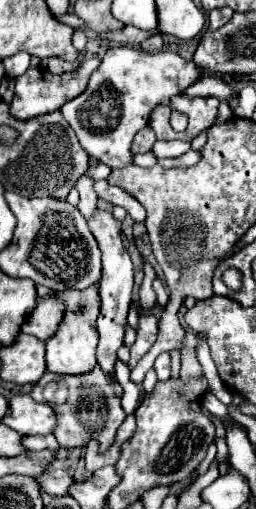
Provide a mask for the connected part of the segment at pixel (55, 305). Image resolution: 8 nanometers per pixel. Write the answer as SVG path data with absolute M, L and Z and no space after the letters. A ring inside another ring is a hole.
M57 294L43 298L37 308L31 312L27 322L21 326L21 332L37 336L39 340L49 340L57 330L65 316L65 304Z

